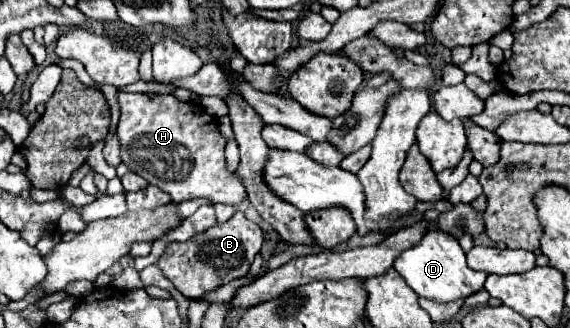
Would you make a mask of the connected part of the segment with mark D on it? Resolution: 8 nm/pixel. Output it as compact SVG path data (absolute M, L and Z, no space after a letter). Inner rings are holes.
M431 224L425 236L395 260L395 270L405 278L405 282L419 294L435 302L453 302L457 298L467 298L473 292L479 292L487 280L487 272L471 270L465 264L465 252L459 246L459 240L447 234L443 228Z

